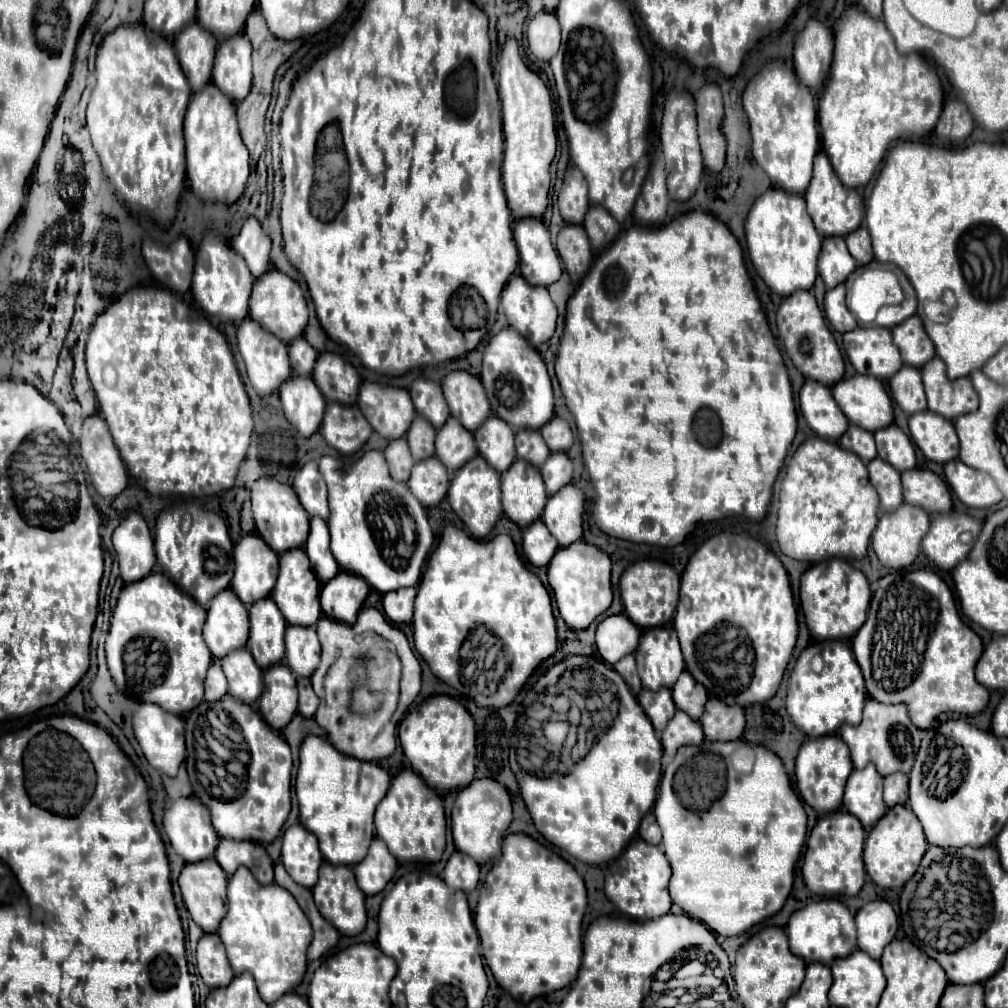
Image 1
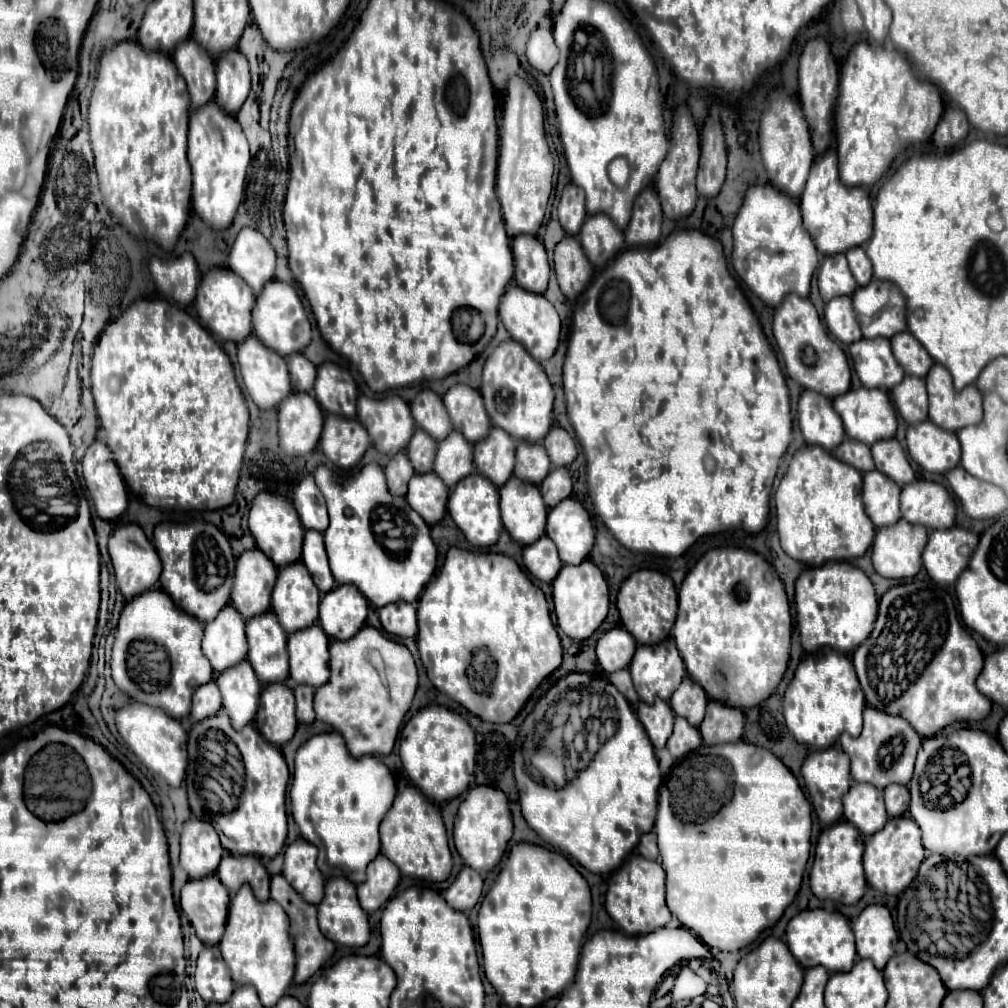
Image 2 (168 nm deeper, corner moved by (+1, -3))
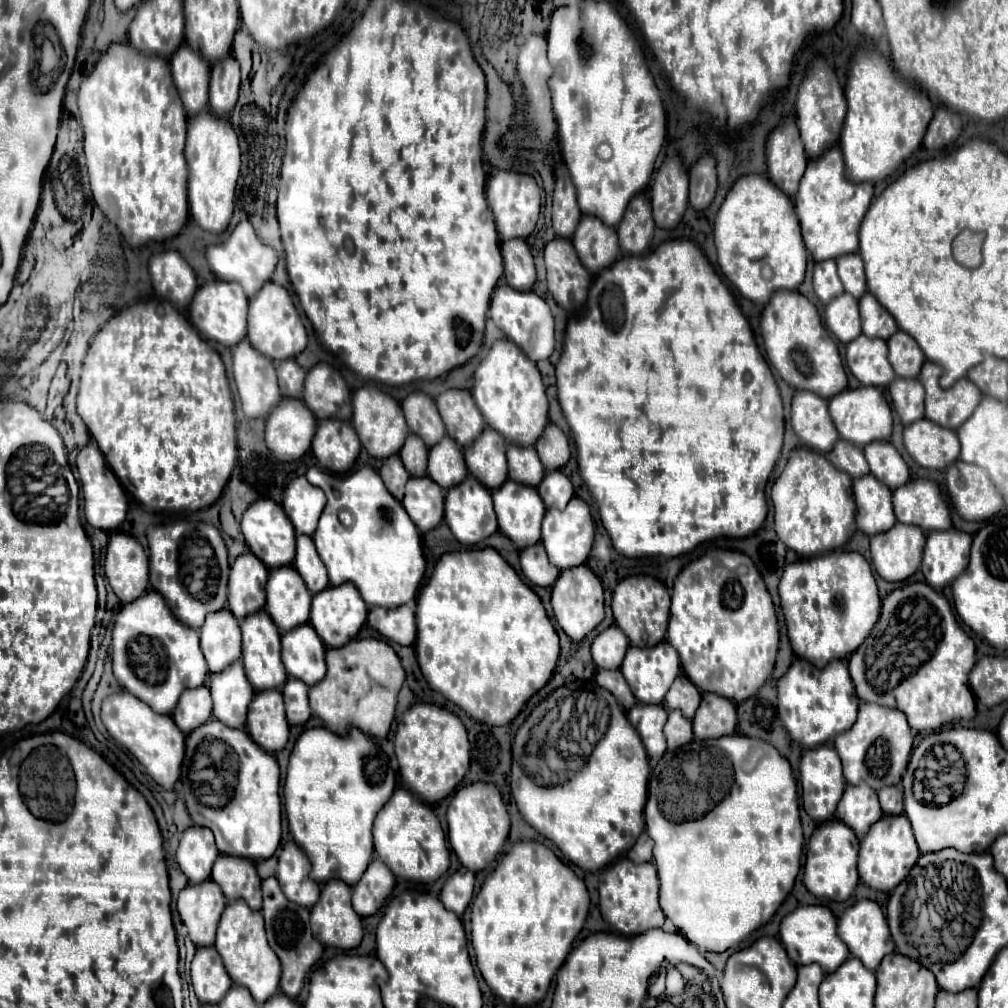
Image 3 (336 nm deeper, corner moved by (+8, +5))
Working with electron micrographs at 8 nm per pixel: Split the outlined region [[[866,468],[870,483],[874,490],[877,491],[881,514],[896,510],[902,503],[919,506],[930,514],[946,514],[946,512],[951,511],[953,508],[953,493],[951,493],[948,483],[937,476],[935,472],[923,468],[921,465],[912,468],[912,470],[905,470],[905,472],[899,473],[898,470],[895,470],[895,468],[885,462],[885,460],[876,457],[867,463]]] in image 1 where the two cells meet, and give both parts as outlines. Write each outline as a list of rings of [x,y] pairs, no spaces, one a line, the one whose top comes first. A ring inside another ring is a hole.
[[[873,458],[866,465],[869,480],[877,491],[880,513],[896,510],[904,503],[901,473],[881,458]]]
[[[918,465],[902,472],[901,480],[904,503],[919,506],[930,514],[946,514],[953,508],[953,493],[935,472]]]

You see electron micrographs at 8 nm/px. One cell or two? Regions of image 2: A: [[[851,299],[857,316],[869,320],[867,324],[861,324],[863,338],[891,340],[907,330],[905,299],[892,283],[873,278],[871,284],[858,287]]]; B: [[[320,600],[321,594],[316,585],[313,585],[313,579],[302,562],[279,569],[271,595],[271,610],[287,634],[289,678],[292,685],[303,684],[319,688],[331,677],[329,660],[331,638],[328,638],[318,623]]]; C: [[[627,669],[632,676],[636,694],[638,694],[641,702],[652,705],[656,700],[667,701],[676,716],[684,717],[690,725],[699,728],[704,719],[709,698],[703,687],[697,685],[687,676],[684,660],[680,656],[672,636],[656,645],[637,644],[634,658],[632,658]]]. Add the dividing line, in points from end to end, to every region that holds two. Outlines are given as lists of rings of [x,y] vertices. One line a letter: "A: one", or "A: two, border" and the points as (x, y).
A: one
B: two, border (317, 623), (302, 628), (287, 634)
C: two, border (686, 676), (673, 690), (669, 701)

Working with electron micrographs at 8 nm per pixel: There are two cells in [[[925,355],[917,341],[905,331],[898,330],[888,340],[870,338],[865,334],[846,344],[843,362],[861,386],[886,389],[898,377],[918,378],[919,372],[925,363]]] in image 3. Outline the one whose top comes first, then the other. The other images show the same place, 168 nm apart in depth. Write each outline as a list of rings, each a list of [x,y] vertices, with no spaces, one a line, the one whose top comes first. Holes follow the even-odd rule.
[[[898,330],[886,340],[889,364],[898,377],[918,378],[925,355],[917,341],[905,331]]]
[[[857,336],[846,344],[843,362],[861,386],[886,389],[896,378],[889,364],[886,340]]]

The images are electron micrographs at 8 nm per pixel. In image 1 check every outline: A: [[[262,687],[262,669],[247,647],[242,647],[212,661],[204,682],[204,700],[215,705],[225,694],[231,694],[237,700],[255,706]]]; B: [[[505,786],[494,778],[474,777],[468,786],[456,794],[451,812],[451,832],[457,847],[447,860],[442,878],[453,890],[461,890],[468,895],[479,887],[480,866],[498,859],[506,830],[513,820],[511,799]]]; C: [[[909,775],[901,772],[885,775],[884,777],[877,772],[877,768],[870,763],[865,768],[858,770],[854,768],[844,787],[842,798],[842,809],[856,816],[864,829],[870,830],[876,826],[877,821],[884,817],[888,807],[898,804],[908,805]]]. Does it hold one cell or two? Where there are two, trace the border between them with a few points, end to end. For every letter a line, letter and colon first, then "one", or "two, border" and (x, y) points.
A: two, border (220, 659), (220, 666), (227, 681), (228, 693)
B: two, border (457, 850), (459, 849), (466, 853), (480, 865)
C: two, border (884, 777), (882, 794), (883, 801), (887, 807)

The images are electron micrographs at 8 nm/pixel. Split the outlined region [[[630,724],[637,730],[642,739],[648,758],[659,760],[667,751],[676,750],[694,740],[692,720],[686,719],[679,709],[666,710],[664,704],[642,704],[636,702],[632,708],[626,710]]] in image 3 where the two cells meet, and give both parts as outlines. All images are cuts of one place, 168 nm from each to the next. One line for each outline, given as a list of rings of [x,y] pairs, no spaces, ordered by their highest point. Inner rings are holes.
[[[636,702],[626,710],[630,724],[637,730],[642,739],[648,758],[659,760],[666,754],[668,747],[664,734],[664,726],[668,718],[668,710],[664,704],[642,704]]]
[[[679,709],[668,710],[664,734],[668,751],[687,745],[694,740],[692,720],[686,719]]]

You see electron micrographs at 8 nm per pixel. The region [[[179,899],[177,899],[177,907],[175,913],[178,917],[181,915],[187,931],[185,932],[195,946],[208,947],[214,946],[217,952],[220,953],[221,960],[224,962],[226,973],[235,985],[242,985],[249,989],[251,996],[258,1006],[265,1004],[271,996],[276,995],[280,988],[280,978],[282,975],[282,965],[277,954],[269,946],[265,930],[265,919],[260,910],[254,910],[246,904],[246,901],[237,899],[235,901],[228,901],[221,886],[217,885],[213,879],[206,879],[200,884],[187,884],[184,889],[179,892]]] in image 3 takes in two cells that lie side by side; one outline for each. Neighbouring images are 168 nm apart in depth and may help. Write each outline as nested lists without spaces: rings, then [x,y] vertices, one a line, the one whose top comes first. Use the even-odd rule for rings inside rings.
[[[209,878],[200,884],[187,884],[178,896],[175,913],[181,915],[190,940],[195,946],[214,946],[218,923],[228,903],[221,886]]]
[[[242,899],[228,901],[218,923],[214,947],[220,953],[231,981],[249,989],[258,1006],[261,1007],[279,991],[282,965],[269,946],[265,919],[260,910],[251,909]]]

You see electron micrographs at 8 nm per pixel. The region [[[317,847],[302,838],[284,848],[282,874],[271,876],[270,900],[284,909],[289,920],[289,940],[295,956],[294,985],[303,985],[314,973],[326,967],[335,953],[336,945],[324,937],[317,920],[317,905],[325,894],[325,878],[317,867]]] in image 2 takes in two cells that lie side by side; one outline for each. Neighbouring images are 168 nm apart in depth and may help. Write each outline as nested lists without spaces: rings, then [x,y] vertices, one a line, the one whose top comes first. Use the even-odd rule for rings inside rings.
[[[302,838],[284,848],[282,874],[309,905],[317,906],[325,894],[325,878],[317,867],[317,847]]]
[[[284,875],[271,876],[270,900],[276,901],[280,908],[284,909],[285,916],[289,920],[289,940],[293,944],[293,956],[295,956],[294,985],[303,985],[313,977],[314,973],[326,967],[330,958],[335,953],[336,945],[333,941],[324,937],[319,929],[317,920],[317,906],[306,903],[285,880]]]

